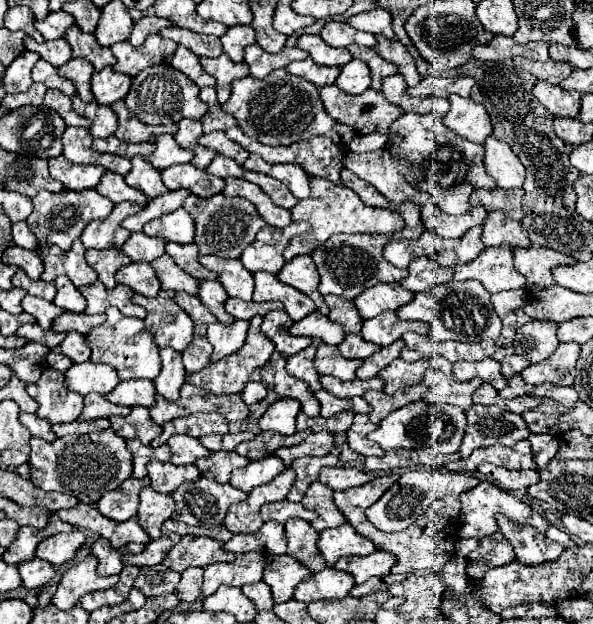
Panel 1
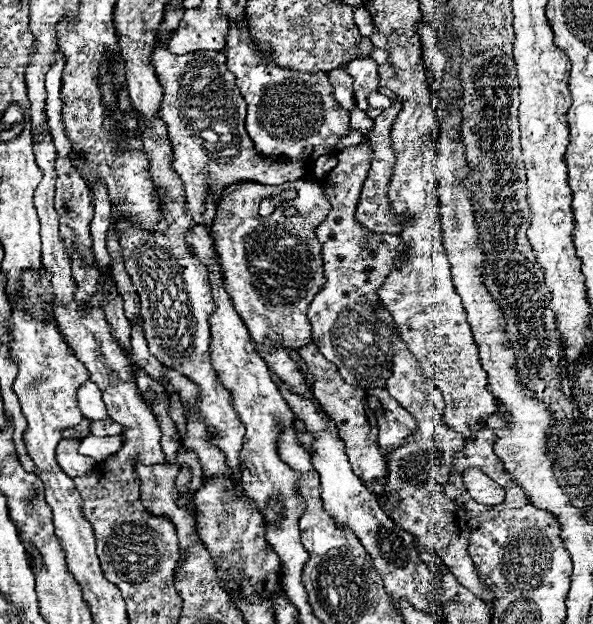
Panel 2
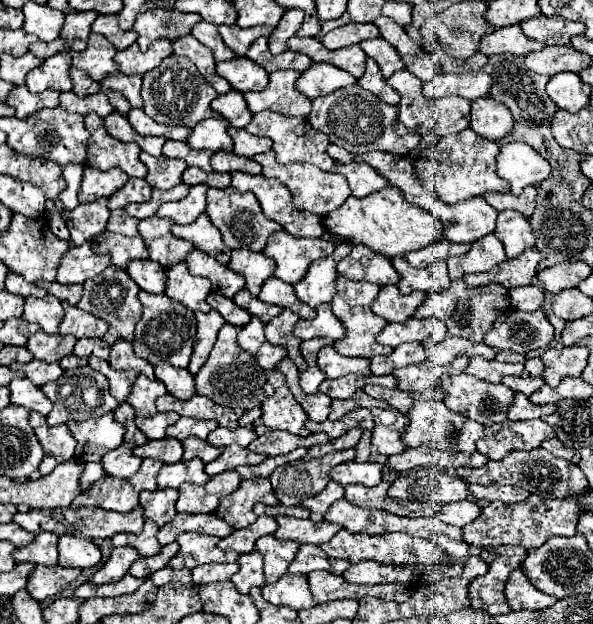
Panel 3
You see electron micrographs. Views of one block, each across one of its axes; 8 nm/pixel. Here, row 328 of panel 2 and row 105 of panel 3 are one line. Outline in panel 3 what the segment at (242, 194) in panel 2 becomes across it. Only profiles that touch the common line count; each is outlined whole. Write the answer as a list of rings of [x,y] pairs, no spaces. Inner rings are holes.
[[[276,70],[270,74],[270,82],[260,92],[244,94],[252,114],[262,110],[274,110],[284,116],[308,116],[310,98],[296,92],[296,80],[300,72],[296,70]]]

